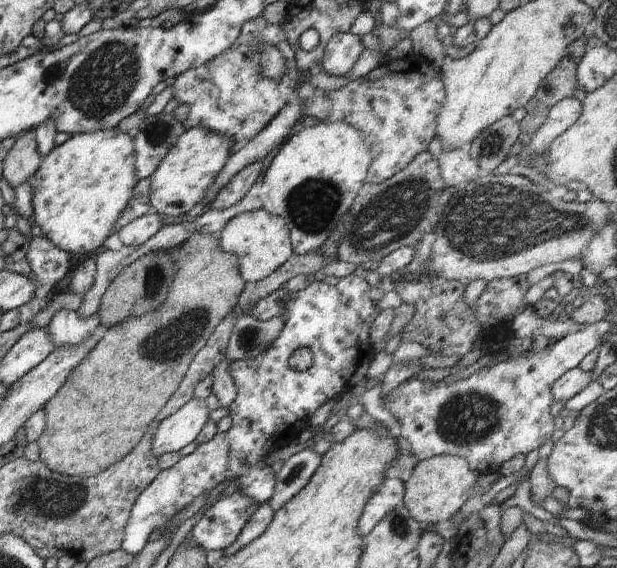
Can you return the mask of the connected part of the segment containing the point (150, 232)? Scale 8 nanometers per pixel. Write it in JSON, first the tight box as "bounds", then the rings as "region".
{"bounds":[117,213,164,248],"region":[[[158,213],[141,216],[118,230],[117,236],[124,246],[140,248],[149,238],[153,238],[161,228],[164,228],[162,220],[162,216]]]}

